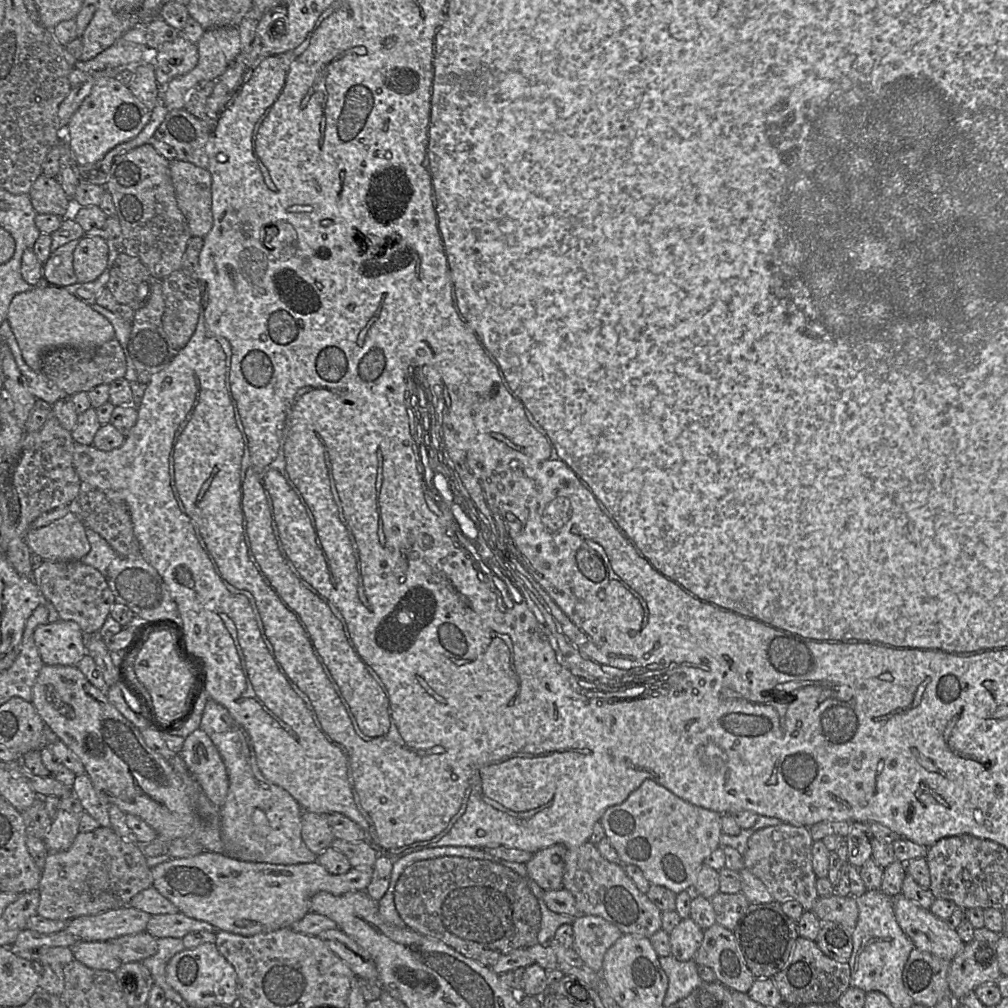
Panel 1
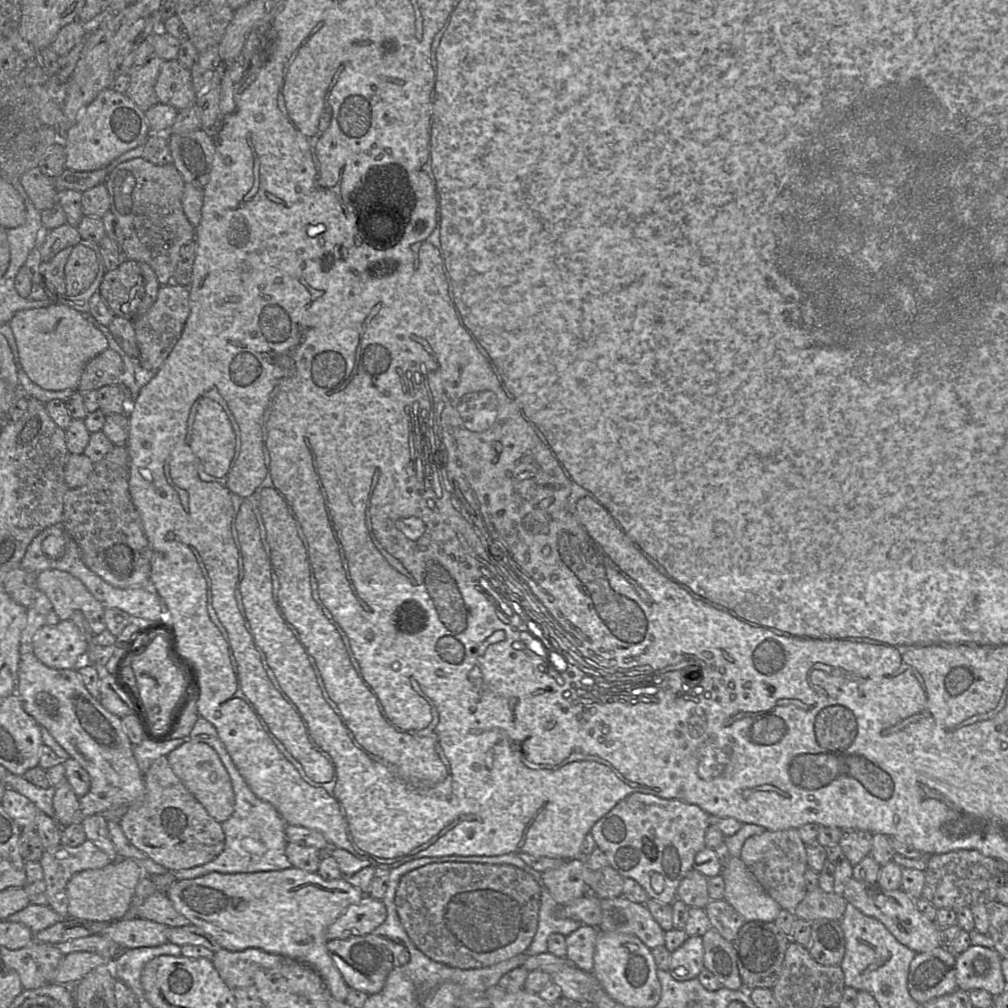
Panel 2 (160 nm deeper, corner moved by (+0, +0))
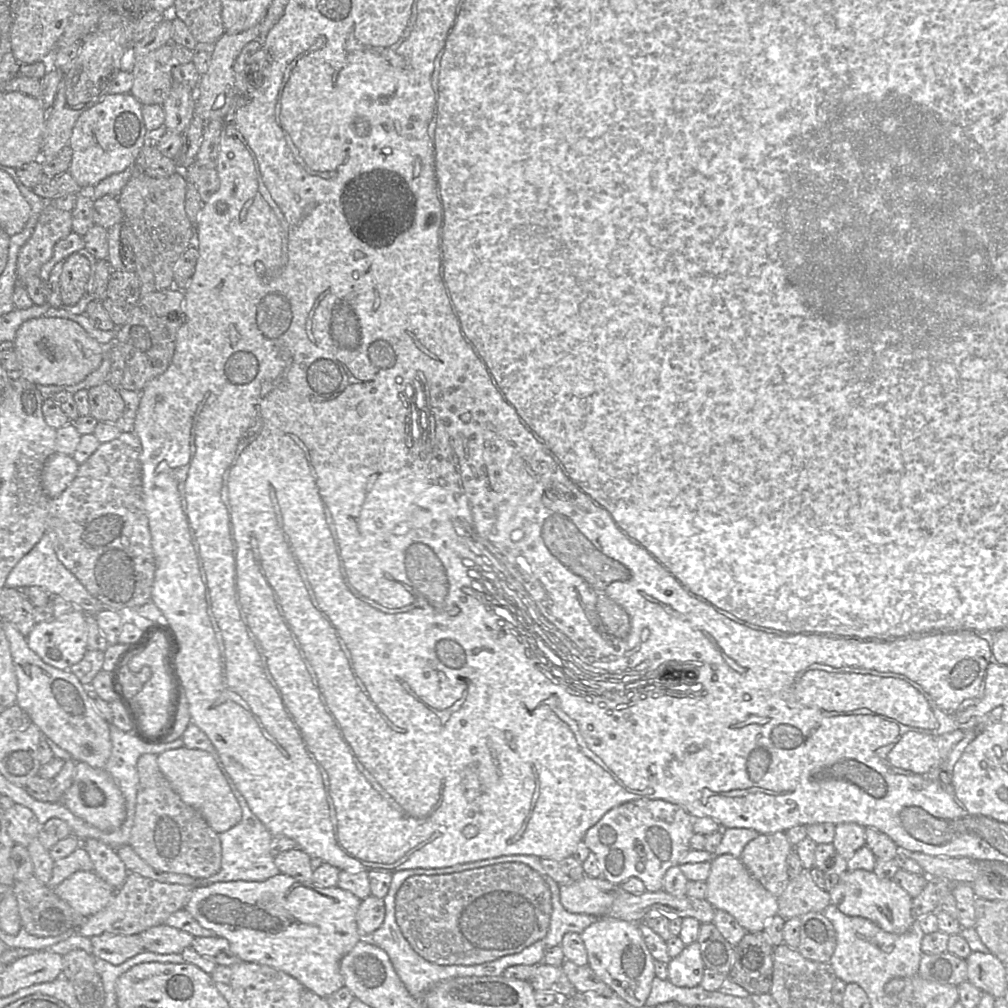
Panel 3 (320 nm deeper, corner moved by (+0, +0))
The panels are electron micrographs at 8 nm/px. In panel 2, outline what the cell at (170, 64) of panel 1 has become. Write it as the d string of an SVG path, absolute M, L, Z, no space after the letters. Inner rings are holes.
M177 59L162 62L154 89L160 103L170 105L178 111L196 104L198 94L193 89L191 71L181 66Z

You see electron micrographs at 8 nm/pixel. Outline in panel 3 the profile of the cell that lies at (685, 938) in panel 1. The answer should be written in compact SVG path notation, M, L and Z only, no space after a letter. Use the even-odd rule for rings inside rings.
M695 941L668 962L668 980L678 987L695 987L702 980L704 963L700 944Z

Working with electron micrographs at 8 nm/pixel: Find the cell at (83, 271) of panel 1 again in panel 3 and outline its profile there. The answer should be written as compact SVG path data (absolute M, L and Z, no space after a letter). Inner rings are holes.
M79 252L69 255L60 275L60 295L65 305L76 304L85 294L90 276L89 260Z

